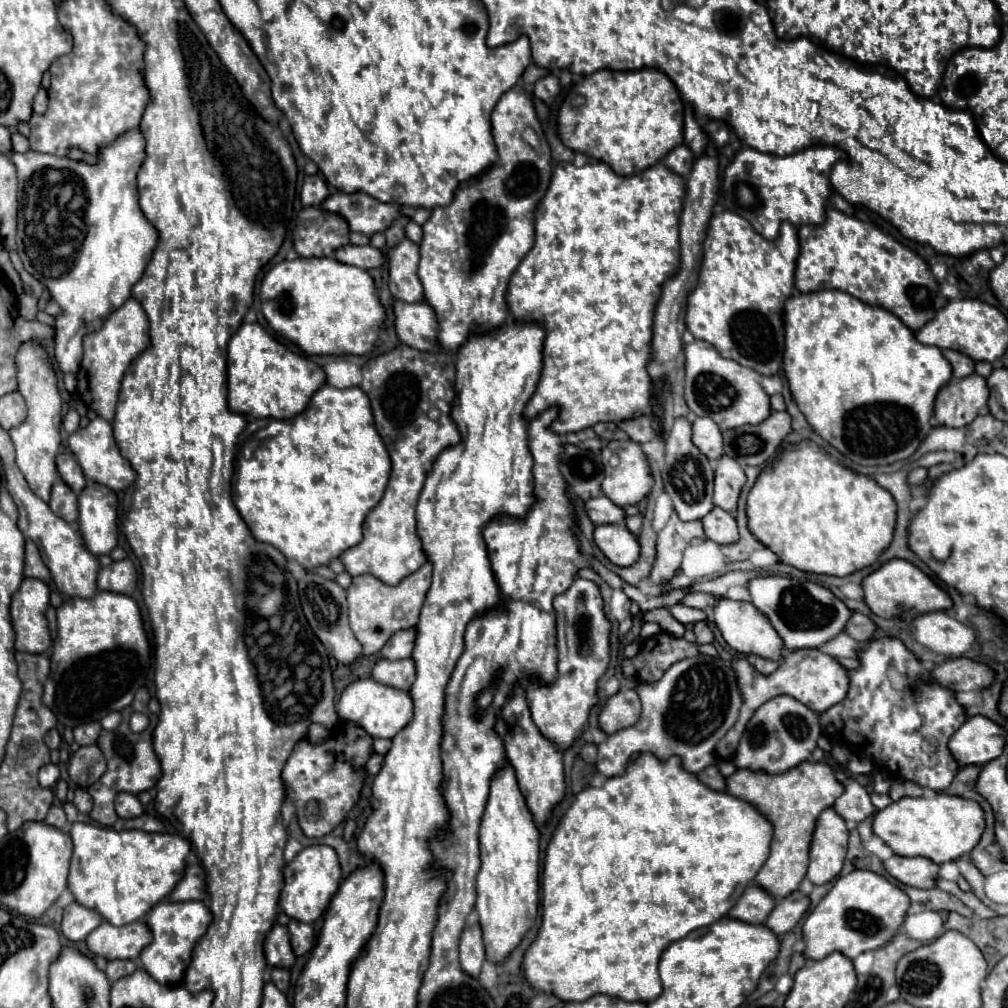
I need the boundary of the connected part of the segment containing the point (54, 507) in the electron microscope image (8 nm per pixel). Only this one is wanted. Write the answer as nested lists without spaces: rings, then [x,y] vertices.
[[[59,479],[53,485],[49,507],[57,517],[65,519],[67,523],[75,523],[79,517],[77,495],[71,489],[67,489],[67,485],[63,485],[63,481],[59,481]]]

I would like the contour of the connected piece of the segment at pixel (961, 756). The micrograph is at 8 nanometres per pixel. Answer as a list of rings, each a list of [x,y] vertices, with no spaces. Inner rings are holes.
[[[975,715],[969,717],[951,737],[949,749],[959,765],[985,765],[1005,749],[1007,731],[995,721]]]

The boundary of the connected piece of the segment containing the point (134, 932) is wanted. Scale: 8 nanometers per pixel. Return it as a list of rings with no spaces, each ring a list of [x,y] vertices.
[[[103,921],[87,935],[89,951],[105,959],[137,959],[143,945],[147,945],[147,925],[143,925],[143,921],[121,927]]]

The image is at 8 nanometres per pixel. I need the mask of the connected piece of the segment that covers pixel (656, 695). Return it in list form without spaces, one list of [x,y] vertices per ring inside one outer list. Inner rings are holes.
[[[709,655],[681,659],[671,665],[659,681],[637,681],[635,689],[643,703],[641,719],[633,727],[609,735],[607,743],[597,747],[597,771],[607,777],[617,777],[623,773],[631,761],[631,755],[645,751],[657,755],[659,759],[679,755],[687,771],[701,773],[715,761],[715,745],[735,725],[743,705],[743,695],[731,663]]]

